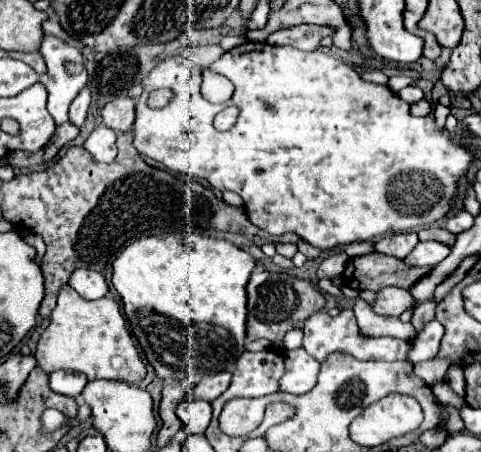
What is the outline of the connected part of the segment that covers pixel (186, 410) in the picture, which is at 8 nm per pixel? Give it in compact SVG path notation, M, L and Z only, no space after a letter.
M186 399L178 405L176 415L184 423L184 429L188 431L188 435L196 435L196 433L206 431L210 417L212 417L212 407L210 407L210 403L204 403L204 401Z

